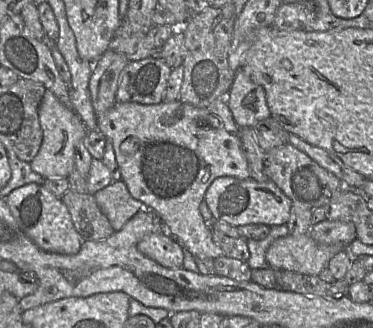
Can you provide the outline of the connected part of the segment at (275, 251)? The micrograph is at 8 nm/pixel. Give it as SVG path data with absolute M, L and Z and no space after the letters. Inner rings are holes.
M309 234L287 235L276 239L266 251L266 261L274 270L318 276L332 257L344 250L344 244L325 245L314 241Z

